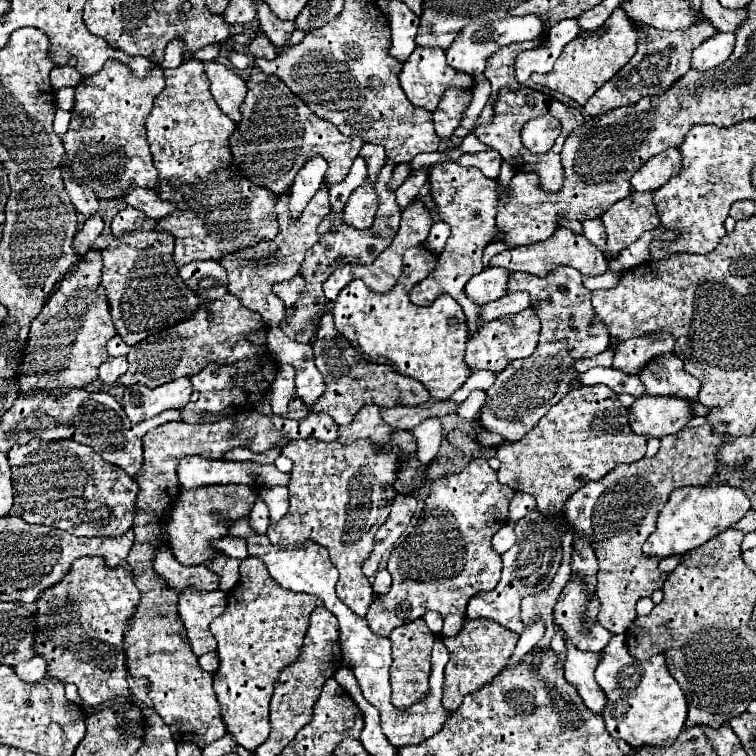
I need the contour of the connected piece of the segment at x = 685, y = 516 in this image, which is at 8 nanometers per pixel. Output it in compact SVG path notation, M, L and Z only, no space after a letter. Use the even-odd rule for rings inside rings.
M688 486L678 488L670 494L670 500L666 502L664 510L658 516L658 528L656 532L644 542L644 556L648 558L668 558L676 554L686 554L702 544L706 544L710 538L718 536L720 532L728 530L732 524L736 524L740 518L746 516L750 510L750 500L740 488L732 486ZM692 508L708 508L708 510L692 510Z

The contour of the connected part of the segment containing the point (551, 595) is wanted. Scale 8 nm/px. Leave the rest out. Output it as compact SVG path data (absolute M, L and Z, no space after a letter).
M562 532L560 536L562 536L562 546L564 546L564 558L562 558L562 564L560 564L552 584L546 588L546 592L526 596L522 600L522 622L532 624L536 618L542 618L542 622L546 626L546 632L544 632L542 640L538 642L536 650L550 650L552 636L556 634L556 624L552 622L552 608L554 608L562 588L570 580L570 554L572 554L574 536L570 532Z

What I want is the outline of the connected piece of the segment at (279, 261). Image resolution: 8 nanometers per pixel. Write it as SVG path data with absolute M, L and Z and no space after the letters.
M324 182L322 188L316 192L316 196L310 200L306 212L300 216L298 222L292 224L290 216L288 216L288 198L290 192L280 194L278 202L276 202L276 212L278 212L278 222L280 222L280 234L276 236L276 240L264 240L260 244L256 244L254 248L246 248L242 252L234 252L232 256L222 258L222 266L228 272L228 290L248 308L258 312L264 318L266 326L278 326L280 320L286 314L286 306L282 304L282 300L278 300L278 296L272 294L272 284L282 282L282 280L292 280L298 270L300 264L304 260L304 254L308 248L312 248L318 242L318 224L330 214L330 204L328 204L328 184Z

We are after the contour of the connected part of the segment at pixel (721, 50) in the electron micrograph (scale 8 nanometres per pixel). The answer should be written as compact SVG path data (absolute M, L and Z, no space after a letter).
M718 32L712 38L708 38L706 42L702 42L702 46L698 46L692 52L692 68L694 70L712 70L718 64L726 62L732 50L734 50L734 34Z

